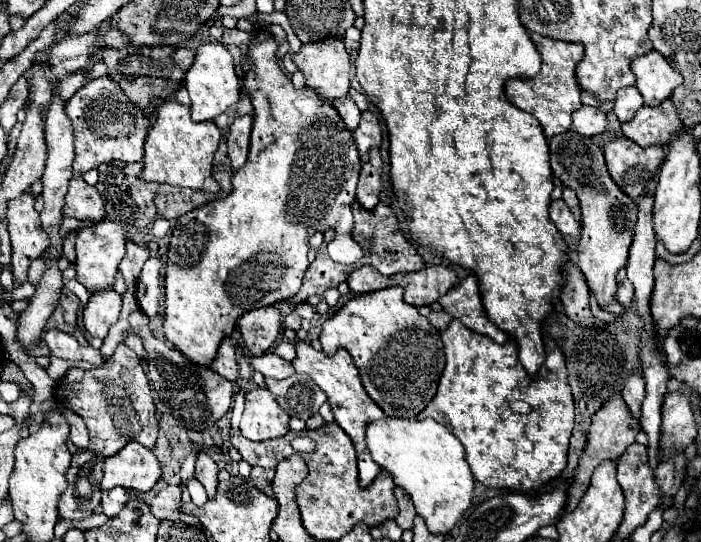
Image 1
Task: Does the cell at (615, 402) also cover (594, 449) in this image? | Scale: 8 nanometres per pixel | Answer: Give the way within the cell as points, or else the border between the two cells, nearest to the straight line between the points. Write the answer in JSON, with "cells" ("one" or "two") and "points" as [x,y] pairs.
{"cells":"one","points":[[601,440]]}

